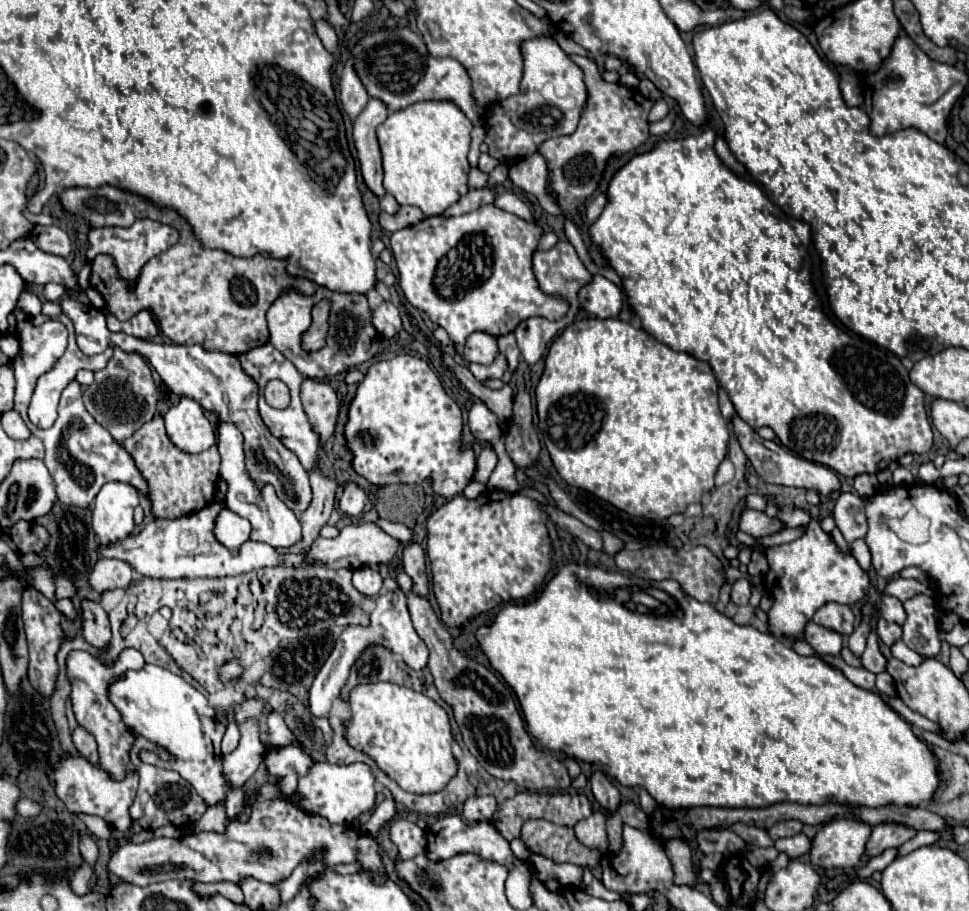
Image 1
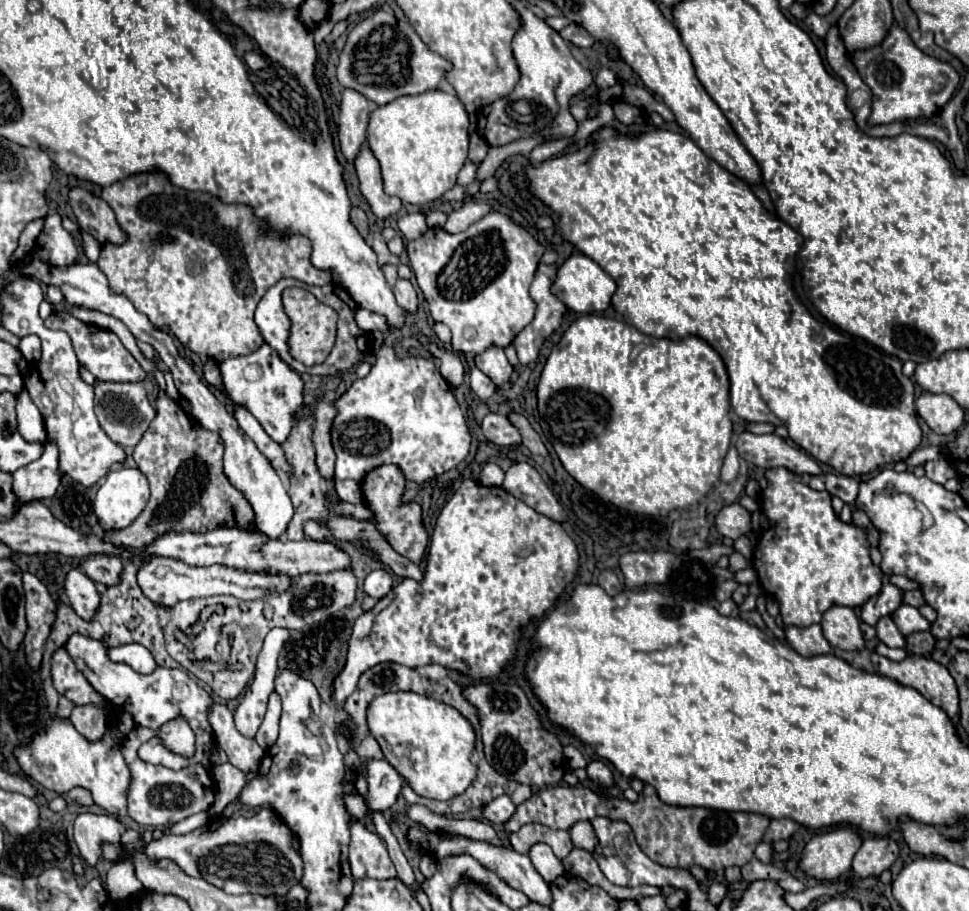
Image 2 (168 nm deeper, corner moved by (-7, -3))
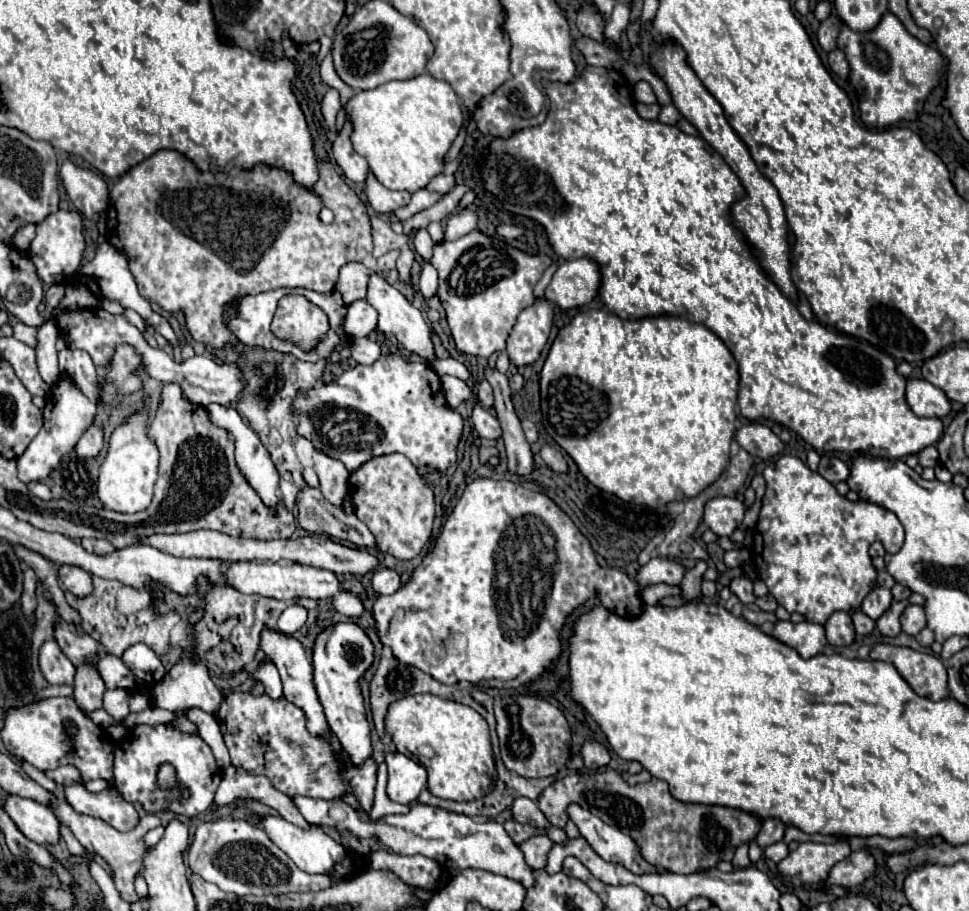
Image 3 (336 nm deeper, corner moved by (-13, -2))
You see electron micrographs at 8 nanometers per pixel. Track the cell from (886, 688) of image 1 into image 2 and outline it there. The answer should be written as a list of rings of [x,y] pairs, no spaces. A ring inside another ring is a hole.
[[[833,606],[823,614],[821,628],[833,648],[841,650],[865,650],[865,640],[859,628],[861,620],[853,608]]]

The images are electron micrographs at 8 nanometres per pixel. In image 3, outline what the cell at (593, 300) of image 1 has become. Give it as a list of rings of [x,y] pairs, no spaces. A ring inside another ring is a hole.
[[[589,259],[563,261],[545,289],[545,299],[561,309],[587,305],[597,297],[601,275]]]

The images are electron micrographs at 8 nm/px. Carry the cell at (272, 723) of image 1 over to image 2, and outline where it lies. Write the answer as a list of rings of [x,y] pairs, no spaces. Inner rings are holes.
[[[271,694],[269,698],[269,706],[267,706],[267,714],[265,714],[265,720],[255,736],[257,744],[263,746],[263,750],[269,750],[275,742],[277,742],[277,736],[279,736],[279,718],[281,718],[281,698],[279,694]]]

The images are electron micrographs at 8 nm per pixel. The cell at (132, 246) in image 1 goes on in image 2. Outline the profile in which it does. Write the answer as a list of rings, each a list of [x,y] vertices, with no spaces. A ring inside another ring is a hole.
[[[73,188],[69,200],[77,222],[83,232],[91,234],[101,246],[105,244],[125,244],[129,240],[127,232],[117,224],[113,210],[97,196],[91,196],[83,188]]]

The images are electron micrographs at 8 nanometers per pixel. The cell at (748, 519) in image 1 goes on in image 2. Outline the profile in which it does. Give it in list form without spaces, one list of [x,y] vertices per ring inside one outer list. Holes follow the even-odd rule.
[[[741,504],[725,506],[717,514],[717,530],[733,540],[745,536],[751,530],[751,512],[745,510]]]

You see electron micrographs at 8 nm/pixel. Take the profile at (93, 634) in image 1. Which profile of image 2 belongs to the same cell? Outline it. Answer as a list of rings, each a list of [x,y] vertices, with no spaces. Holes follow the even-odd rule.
[[[71,570],[65,580],[65,594],[77,616],[81,616],[87,622],[95,618],[95,612],[101,604],[101,594],[95,582],[87,578],[87,574],[83,574],[81,570]]]

